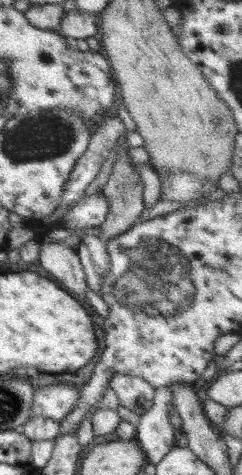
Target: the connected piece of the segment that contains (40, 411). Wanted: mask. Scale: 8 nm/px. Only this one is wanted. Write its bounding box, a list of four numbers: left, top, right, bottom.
[31,384,81,423]

